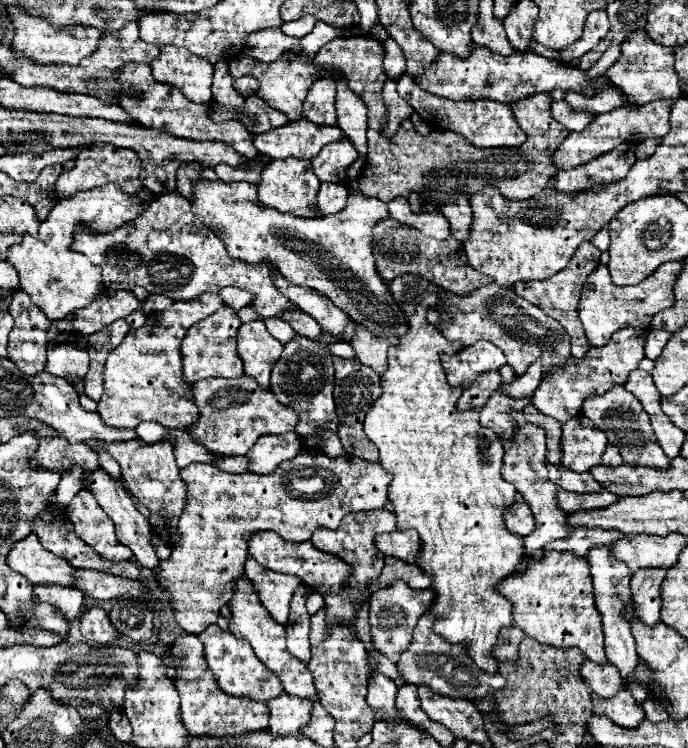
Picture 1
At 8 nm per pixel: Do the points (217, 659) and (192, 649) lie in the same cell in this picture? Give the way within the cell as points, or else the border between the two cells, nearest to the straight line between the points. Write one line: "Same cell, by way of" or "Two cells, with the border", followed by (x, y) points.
Two cells, with the border (199, 635), (199, 639), (204, 645), (207, 667), (214, 673), (219, 687), (226, 694), (230, 694), (230, 696), (266, 703)

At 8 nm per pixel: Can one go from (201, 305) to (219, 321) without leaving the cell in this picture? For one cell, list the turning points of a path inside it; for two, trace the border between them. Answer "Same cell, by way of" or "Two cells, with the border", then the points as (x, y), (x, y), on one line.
Two cells, with the border (212, 315), (214, 314), (214, 312), (220, 310), (220, 308), (223, 308), (225, 305)

